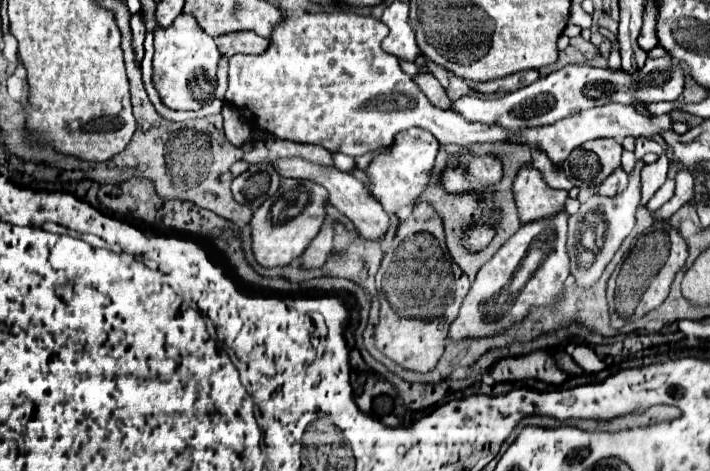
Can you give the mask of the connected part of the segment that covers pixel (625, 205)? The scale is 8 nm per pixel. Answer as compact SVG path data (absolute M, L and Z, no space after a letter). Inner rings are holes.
M644 162L636 164L634 174L630 174L630 184L626 192L618 194L614 200L604 200L604 196L594 196L580 206L580 210L568 220L568 256L570 256L570 274L576 280L576 286L590 288L598 282L608 262L618 252L622 240L630 234L636 222L636 210L640 204L640 170Z

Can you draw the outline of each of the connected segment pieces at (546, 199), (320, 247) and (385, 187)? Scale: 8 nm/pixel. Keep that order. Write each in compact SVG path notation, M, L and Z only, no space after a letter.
M524 168L514 180L516 206L522 224L552 218L564 208L568 198L566 190L552 190L542 180L542 174L534 168Z
M322 226L318 236L310 242L306 252L300 256L300 266L302 268L322 268L328 254L332 252L332 238L334 238L332 226Z
M426 130L398 132L394 136L394 142L392 142L390 150L378 152L366 168L366 174L370 178L368 184L366 184L368 194L374 200L378 200L388 214L396 214L400 206L414 204L422 196L426 186L430 184L438 148L440 148L438 140L434 140L434 136Z

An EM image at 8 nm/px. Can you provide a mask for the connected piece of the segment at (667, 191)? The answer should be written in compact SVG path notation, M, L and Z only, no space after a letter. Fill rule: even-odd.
M668 178L668 180L664 182L664 186L662 186L654 196L652 196L652 200L648 202L648 208L654 212L658 206L666 204L666 202L674 196L674 186L676 186L676 184L674 184L674 180L670 180L670 178Z

